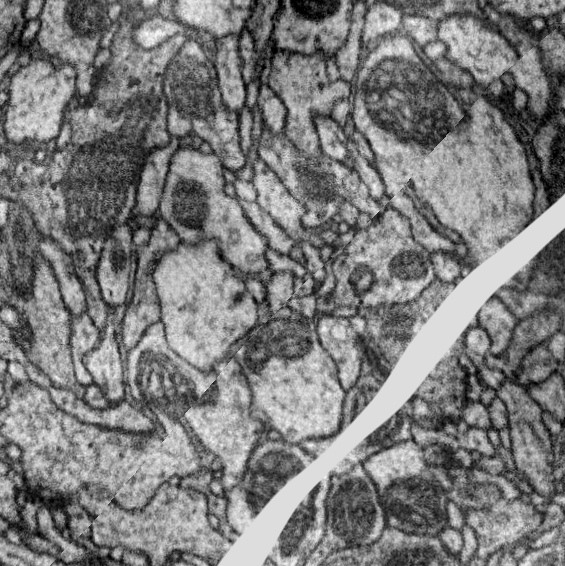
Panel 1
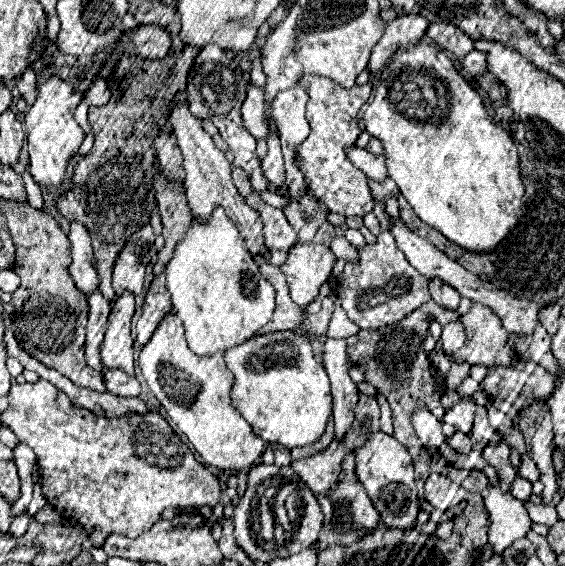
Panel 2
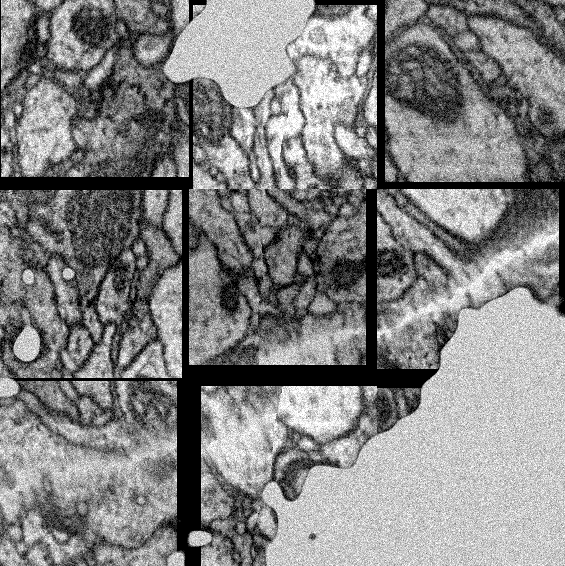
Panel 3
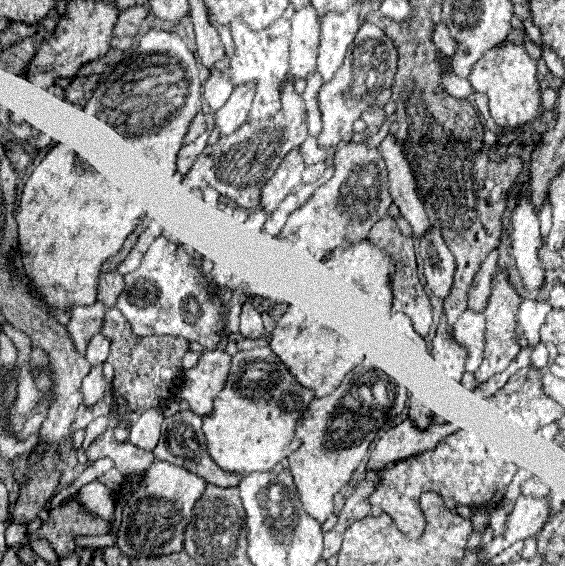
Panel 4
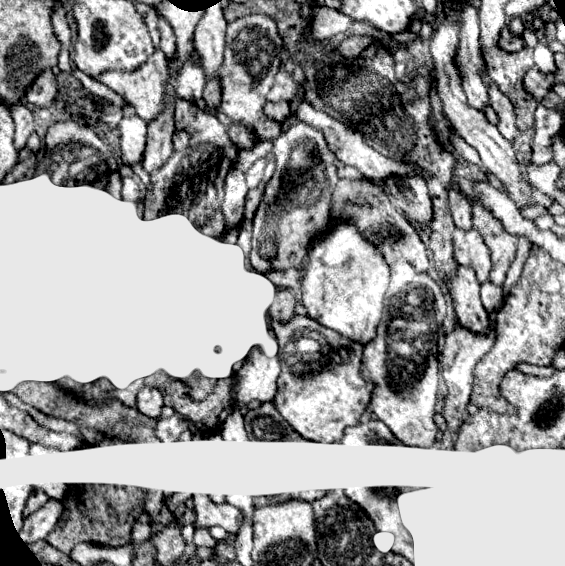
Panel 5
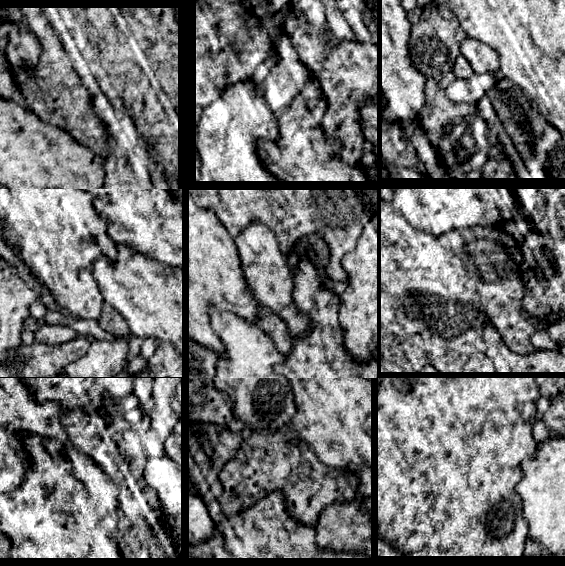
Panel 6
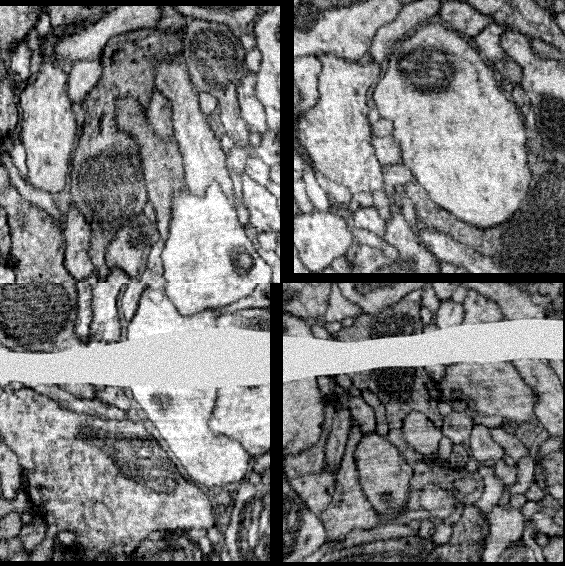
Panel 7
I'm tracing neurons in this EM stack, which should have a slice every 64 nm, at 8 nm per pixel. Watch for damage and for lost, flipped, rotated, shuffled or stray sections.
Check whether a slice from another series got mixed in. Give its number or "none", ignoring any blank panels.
6

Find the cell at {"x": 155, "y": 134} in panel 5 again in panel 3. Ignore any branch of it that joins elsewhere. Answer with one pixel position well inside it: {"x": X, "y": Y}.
{"x": 354, "y": 147}

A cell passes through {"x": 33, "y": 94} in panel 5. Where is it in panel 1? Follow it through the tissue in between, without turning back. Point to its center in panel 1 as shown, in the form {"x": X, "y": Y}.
{"x": 381, "y": 20}

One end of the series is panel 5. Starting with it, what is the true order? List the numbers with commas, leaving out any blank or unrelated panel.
5, 4, 1, 3, 2, 7

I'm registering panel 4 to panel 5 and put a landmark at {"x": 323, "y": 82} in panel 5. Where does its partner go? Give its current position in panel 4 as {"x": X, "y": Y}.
{"x": 413, "y": 130}

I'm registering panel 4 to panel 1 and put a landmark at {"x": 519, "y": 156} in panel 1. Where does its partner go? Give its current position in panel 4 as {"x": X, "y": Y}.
{"x": 31, "y": 191}

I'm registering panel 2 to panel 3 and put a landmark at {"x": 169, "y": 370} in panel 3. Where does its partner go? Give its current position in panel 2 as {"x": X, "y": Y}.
{"x": 189, "y": 349}

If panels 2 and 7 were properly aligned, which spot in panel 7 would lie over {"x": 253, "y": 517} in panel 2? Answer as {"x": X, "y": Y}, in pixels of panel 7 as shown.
{"x": 241, "y": 535}

